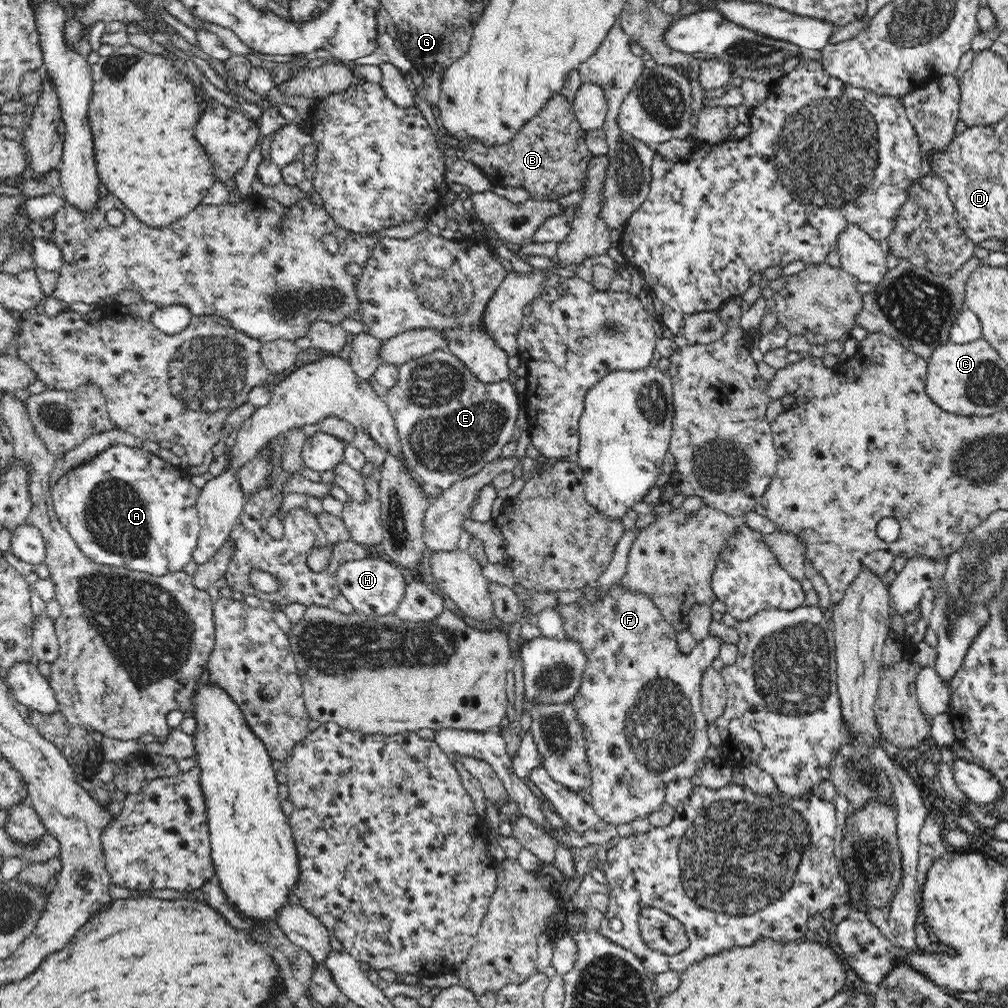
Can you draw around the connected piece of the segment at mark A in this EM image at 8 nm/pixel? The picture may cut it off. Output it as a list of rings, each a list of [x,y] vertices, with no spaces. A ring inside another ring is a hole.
[[[116,445],[104,448],[92,460],[84,462],[65,475],[61,476],[56,484],[51,486],[51,494],[54,500],[54,511],[60,519],[62,526],[72,535],[72,539],[80,547],[80,550],[92,561],[99,565],[105,564],[110,566],[119,566],[128,570],[146,572],[154,576],[164,576],[168,572],[180,572],[182,568],[193,559],[193,550],[198,542],[201,526],[197,513],[197,501],[200,495],[201,488],[196,487],[186,469],[176,464],[168,463],[163,458],[156,456],[153,452],[146,448],[129,447],[126,445]]]

